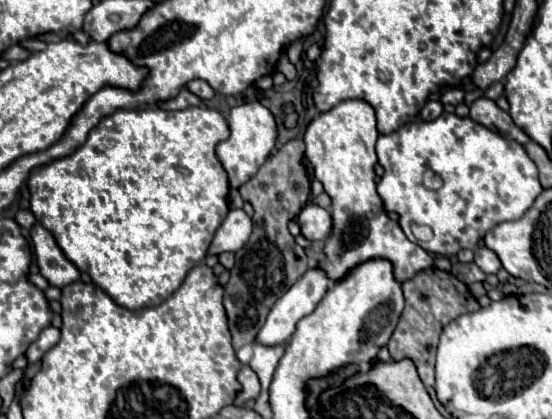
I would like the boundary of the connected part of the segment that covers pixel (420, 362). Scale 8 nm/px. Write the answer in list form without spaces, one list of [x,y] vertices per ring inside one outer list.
[[[423,269],[415,277],[407,279],[403,283],[403,295],[405,295],[405,309],[401,313],[401,319],[397,323],[397,329],[393,331],[389,339],[389,353],[391,359],[403,359],[409,357],[419,371],[419,377],[431,397],[435,399],[433,385],[435,385],[435,351],[439,345],[439,335],[447,323],[457,319],[463,313],[479,311],[477,299],[471,295],[467,285],[463,285],[455,275],[441,271],[441,269]]]

